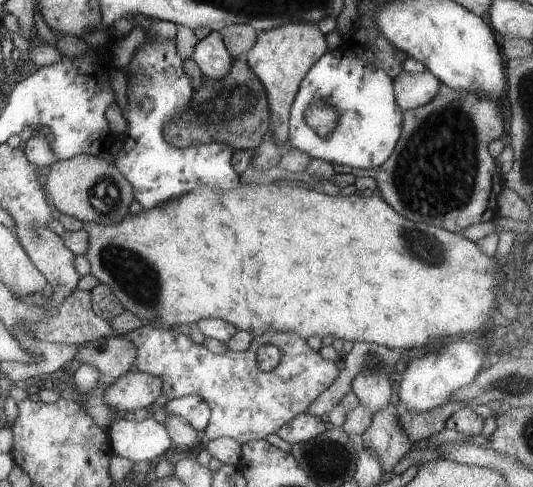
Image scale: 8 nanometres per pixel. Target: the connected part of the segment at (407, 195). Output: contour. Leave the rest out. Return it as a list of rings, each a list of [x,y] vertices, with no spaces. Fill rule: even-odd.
[[[440,82],[438,94],[431,102],[403,112],[400,139],[382,166],[354,169],[332,163],[332,168],[335,173],[372,176],[378,182],[383,200],[398,214],[460,233],[468,226],[497,218],[497,199],[504,188],[504,178],[488,146],[504,131],[501,107],[501,102],[480,96],[478,92],[450,89]]]

